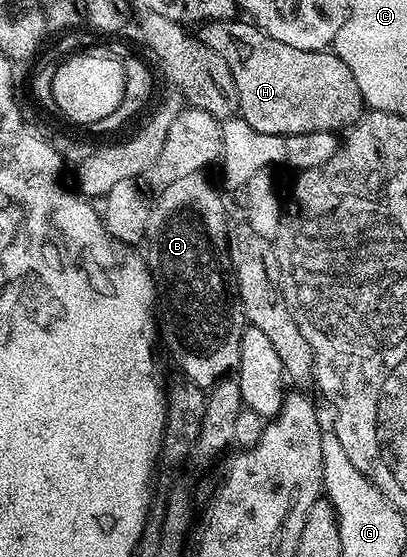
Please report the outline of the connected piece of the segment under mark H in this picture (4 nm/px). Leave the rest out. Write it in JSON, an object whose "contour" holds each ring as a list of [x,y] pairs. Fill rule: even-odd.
{"contour":[[[226,20],[223,22],[206,22],[200,27],[199,37],[207,48],[219,52],[235,76],[237,89],[237,108],[239,117],[251,128],[261,133],[295,134],[309,132],[345,132],[357,125],[363,117],[367,103],[351,76],[351,68],[343,64],[338,54],[329,50],[300,50],[283,44],[254,26],[248,20]]]}

